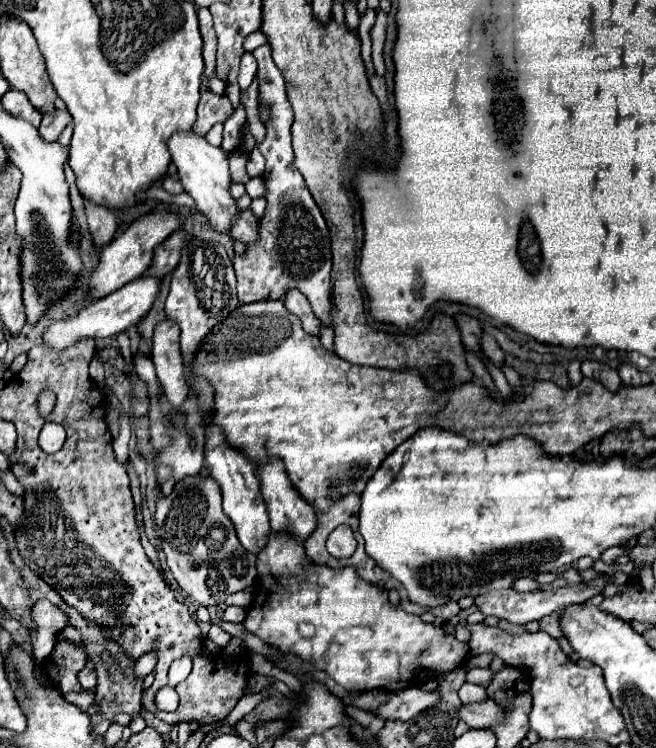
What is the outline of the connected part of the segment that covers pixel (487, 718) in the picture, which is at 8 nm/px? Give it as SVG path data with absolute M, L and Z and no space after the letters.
M483 700L479 704L463 704L457 716L467 722L469 728L489 728L505 718L501 706L497 706L493 700Z

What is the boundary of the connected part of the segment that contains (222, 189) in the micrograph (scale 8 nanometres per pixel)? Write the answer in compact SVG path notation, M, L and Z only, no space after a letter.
M193 130L175 132L167 140L167 148L171 152L171 162L177 166L177 174L179 174L179 180L181 180L185 192L195 198L197 208L207 216L213 230L229 234L231 222L239 214L239 208L235 206L235 200L229 194L231 178L229 178L227 154L221 148L211 146L205 140L205 136L193 132Z

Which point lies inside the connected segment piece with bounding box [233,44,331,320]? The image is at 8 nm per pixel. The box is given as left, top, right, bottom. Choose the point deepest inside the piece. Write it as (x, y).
(293, 251)

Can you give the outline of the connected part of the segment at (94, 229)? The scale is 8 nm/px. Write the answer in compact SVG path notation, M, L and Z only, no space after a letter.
M83 198L83 206L85 206L85 216L87 216L91 238L97 248L103 248L115 236L115 230L117 230L115 212L111 212L105 206L93 204L91 200L85 200L85 198Z

